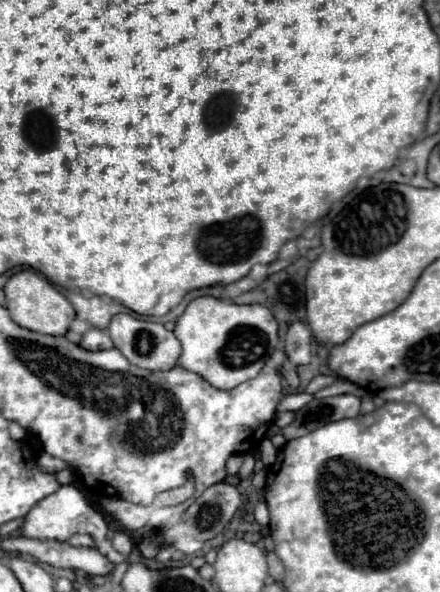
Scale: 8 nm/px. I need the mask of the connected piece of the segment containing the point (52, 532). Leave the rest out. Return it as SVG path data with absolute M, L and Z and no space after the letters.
M61 486L57 492L53 492L51 496L43 498L41 502L37 502L37 506L33 506L33 510L25 516L23 524L19 526L19 536L21 538L35 538L35 540L67 540L71 538L73 534L89 534L99 552L105 554L105 558L113 564L119 564L119 562L125 562L127 558L119 552L113 550L111 542L107 540L107 520L103 516L103 512L99 512L95 506L91 506L85 496L75 488L75 486Z

